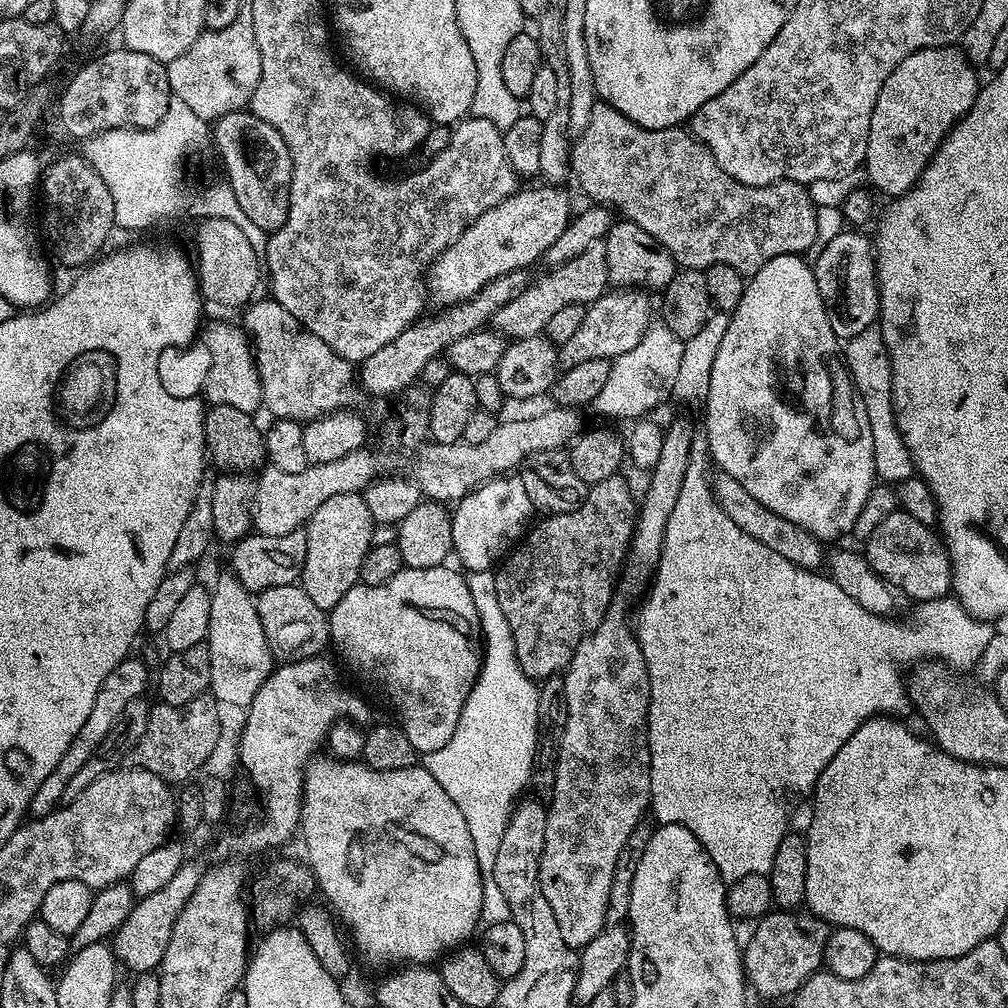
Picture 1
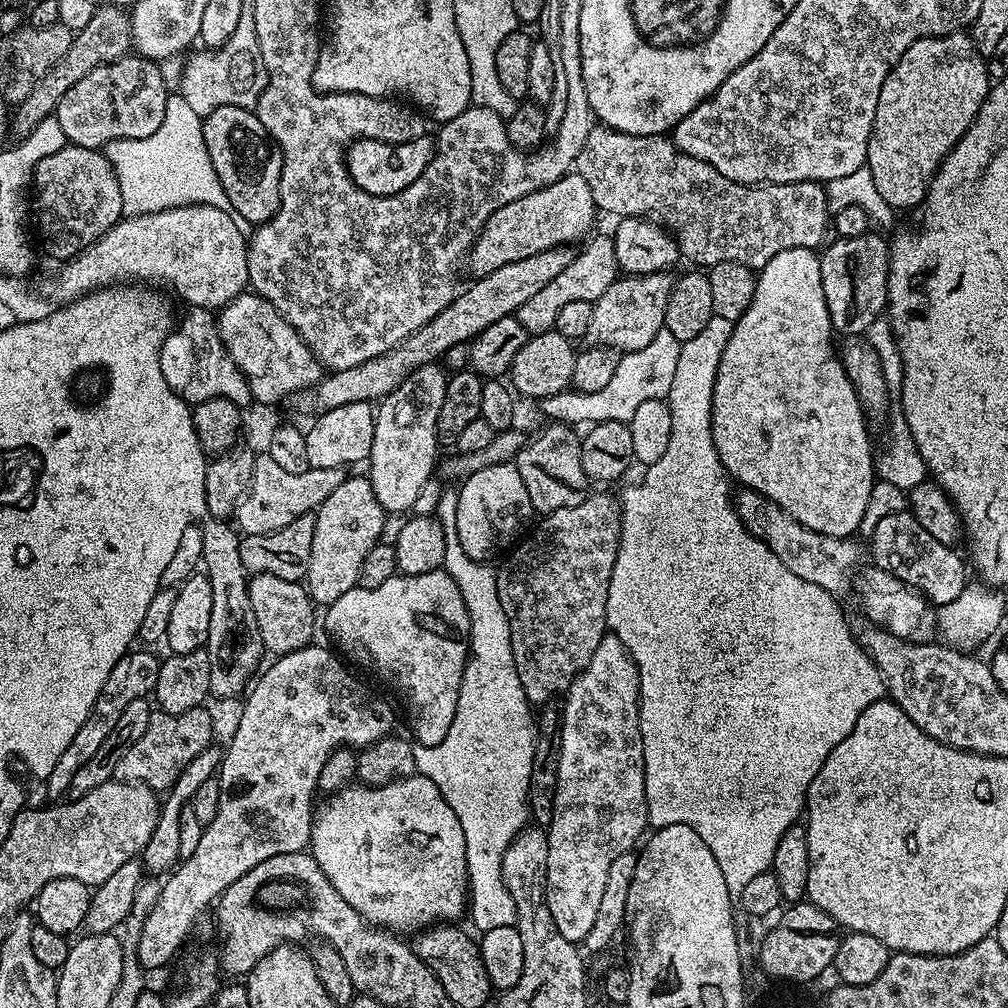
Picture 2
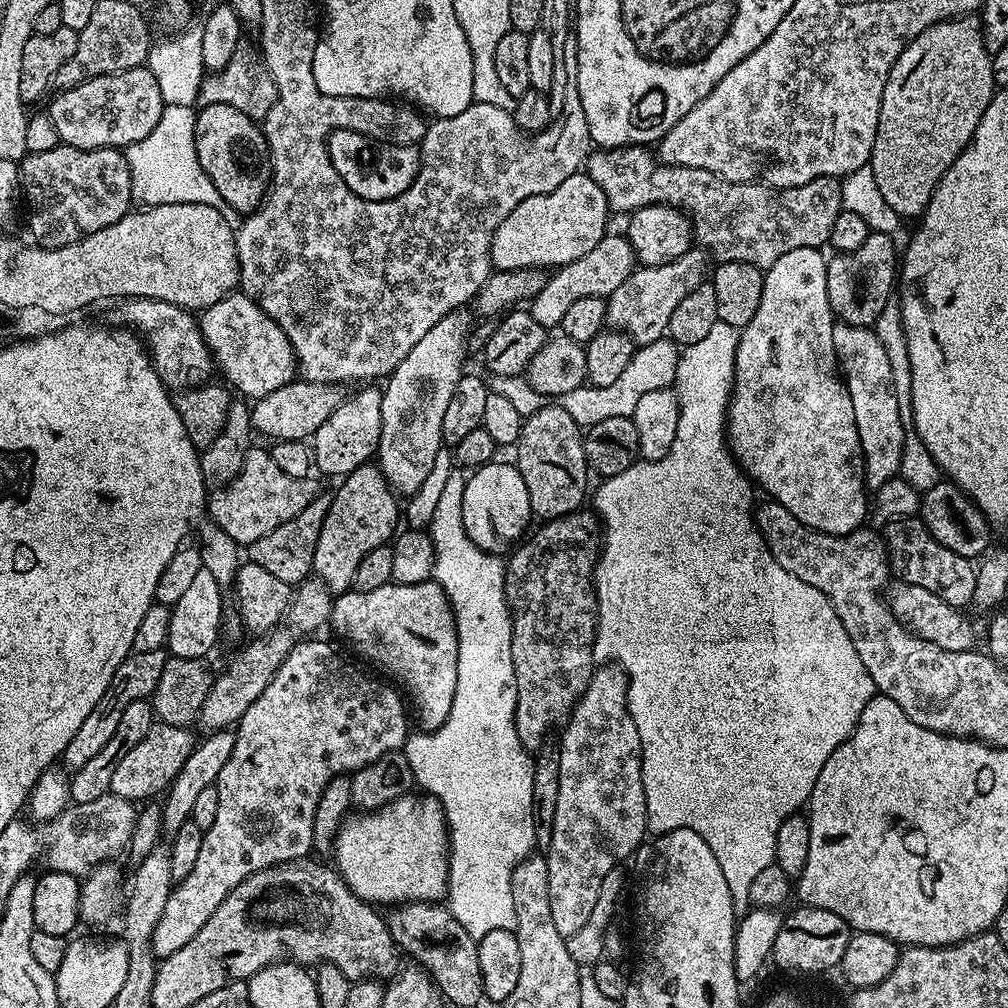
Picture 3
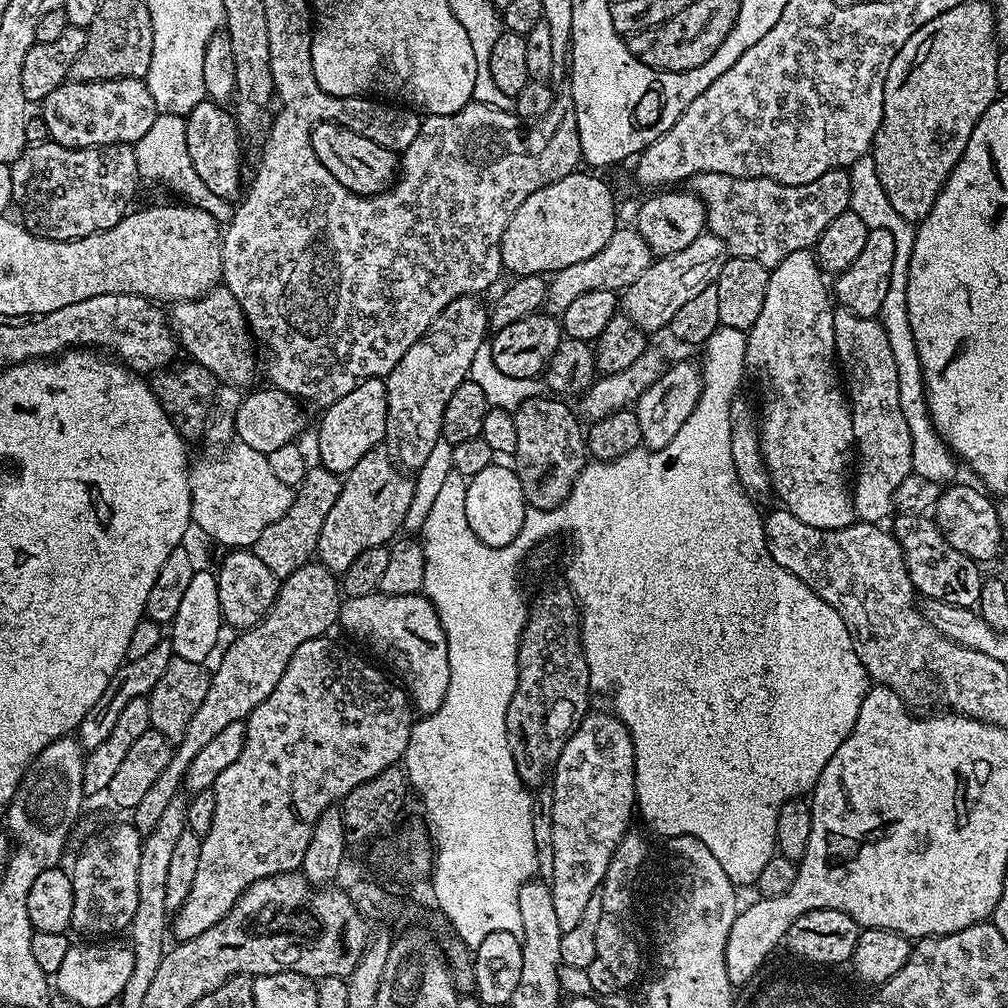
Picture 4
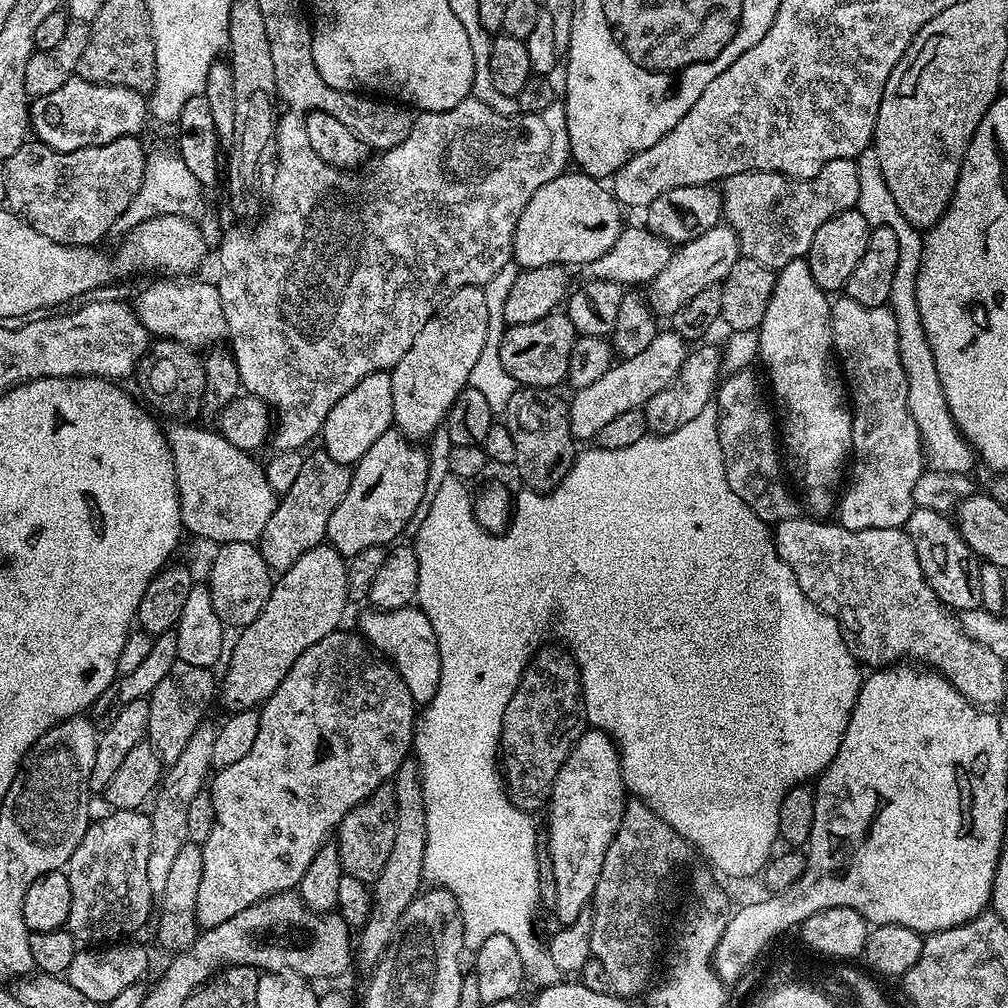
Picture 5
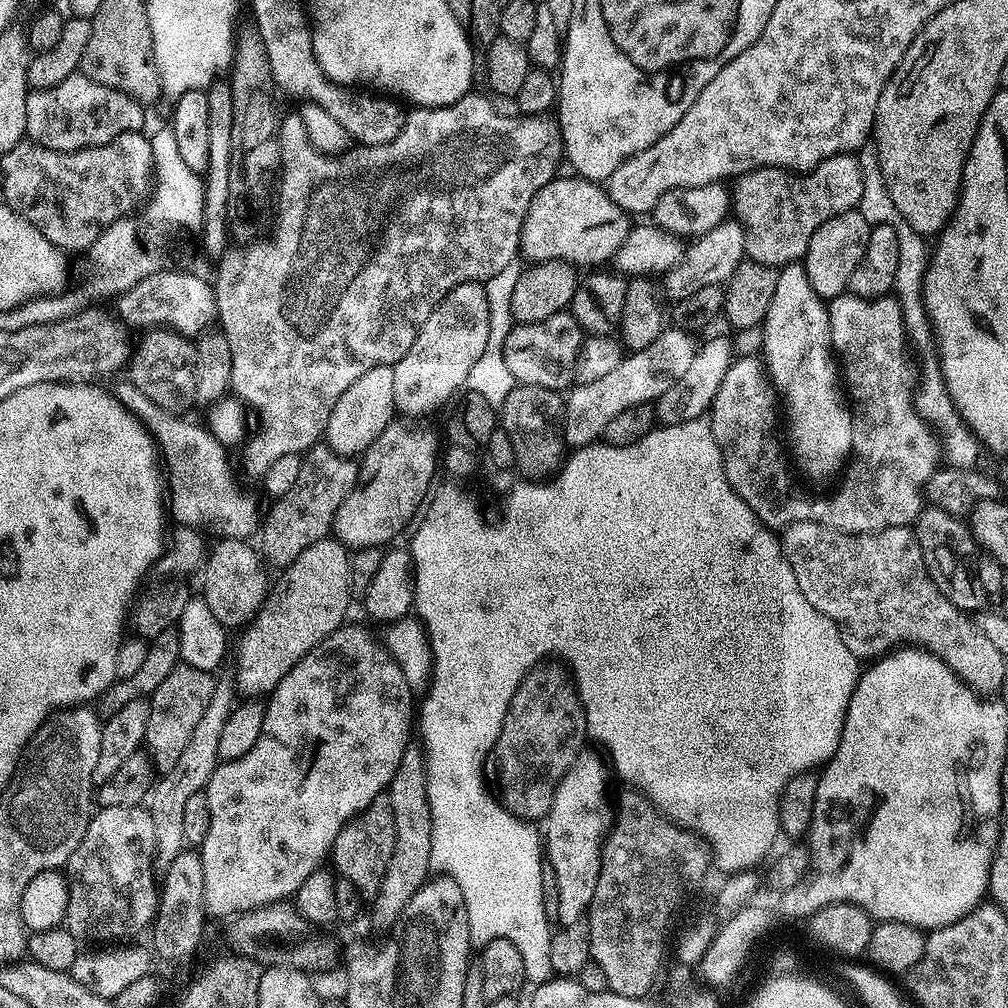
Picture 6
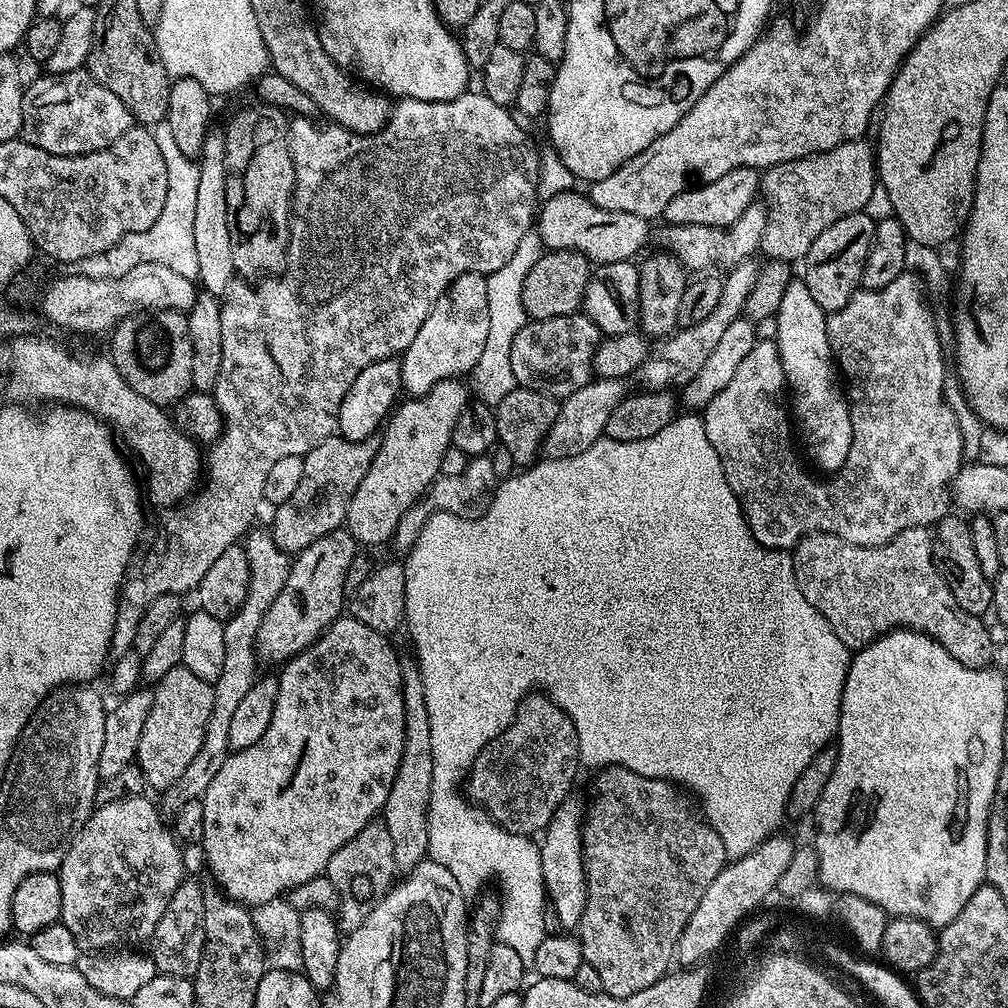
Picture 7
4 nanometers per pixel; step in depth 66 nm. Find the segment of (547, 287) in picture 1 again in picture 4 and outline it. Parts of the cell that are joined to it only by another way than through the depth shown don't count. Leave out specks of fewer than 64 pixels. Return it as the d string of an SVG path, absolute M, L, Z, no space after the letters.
M617 227L610 242L606 242L606 246L602 246L602 250L594 254L594 258L574 262L574 266L566 266L548 280L547 311L557 318L563 317L566 306L571 306L579 296L588 293L589 290L610 290L619 293L637 281L653 261L650 246L646 246L642 234L638 234L635 227Z

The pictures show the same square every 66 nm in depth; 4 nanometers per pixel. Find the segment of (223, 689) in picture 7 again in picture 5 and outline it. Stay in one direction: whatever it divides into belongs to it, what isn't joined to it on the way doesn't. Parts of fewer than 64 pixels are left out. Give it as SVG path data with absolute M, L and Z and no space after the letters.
M205 722L198 726L198 730L194 730L194 734L190 734L190 742L186 742L182 754L178 754L175 762L167 765L154 793L154 799L151 801L152 812L150 811L150 858L146 858L146 878L150 882L153 897L159 898L162 890L166 890L166 878L174 863L174 857L178 855L178 850L182 850L182 846L188 843L186 821L190 819L190 814L186 809L190 807L194 794L198 794L209 779L216 729L215 723Z

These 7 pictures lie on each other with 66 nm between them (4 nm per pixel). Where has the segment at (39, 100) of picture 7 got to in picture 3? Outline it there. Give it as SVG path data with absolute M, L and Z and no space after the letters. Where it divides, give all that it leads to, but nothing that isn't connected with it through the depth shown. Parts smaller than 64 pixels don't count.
M147 66L83 80L78 86L55 94L46 114L54 122L54 130L58 130L60 143L82 150L127 150L134 142L142 142L158 126L166 107L156 78Z

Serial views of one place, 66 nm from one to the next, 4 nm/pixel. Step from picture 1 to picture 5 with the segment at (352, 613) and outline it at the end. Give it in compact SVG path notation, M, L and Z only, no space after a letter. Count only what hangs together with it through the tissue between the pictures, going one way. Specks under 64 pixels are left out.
M418 606L399 608L394 612L367 611L360 616L359 635L377 653L386 654L397 674L406 682L406 690L410 690L413 704L423 706L430 703L438 690L440 677L438 638L434 638L434 626L430 626L430 618L426 618Z

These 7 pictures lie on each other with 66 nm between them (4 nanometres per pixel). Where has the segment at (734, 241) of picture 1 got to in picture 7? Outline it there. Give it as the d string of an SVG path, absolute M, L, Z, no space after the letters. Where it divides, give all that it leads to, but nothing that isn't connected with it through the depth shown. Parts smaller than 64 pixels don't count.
M847 140L829 152L763 169L759 195L768 210L768 221L759 251L768 260L803 261L810 246L814 246L814 238L826 226L846 218L846 214L863 212L878 183L876 154L873 145L866 141Z

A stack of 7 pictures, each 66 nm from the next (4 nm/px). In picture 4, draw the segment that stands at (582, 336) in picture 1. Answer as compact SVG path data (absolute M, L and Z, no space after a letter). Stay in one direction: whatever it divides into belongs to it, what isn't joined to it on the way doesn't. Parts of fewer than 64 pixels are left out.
M705 232L677 254L655 259L637 281L623 289L620 296L621 311L647 334L667 329L683 303L690 302L695 295L716 283L722 266L729 258L724 240Z

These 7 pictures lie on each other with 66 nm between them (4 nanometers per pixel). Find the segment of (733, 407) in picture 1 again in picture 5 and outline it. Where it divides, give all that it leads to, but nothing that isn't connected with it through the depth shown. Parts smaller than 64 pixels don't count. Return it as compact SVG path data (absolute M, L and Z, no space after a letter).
M807 259L792 260L776 272L774 294L770 294L770 306L766 306L766 318L762 318L759 329L759 363L764 363L772 392L776 395L778 409L778 432L782 444L792 451L792 472L804 487L804 496L816 512L833 511L841 487L840 475L845 475L850 460L850 449L854 444L854 412L850 407L846 388L839 379L832 377L832 305L829 293L823 292L810 274Z

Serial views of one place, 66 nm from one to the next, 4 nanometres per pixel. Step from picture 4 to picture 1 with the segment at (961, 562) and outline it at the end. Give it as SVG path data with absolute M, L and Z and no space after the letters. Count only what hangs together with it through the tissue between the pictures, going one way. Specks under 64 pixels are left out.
M898 510L874 526L874 534L870 534L862 551L868 565L883 580L887 580L893 589L904 591L915 602L940 600L952 592L952 563L943 539L908 512Z

